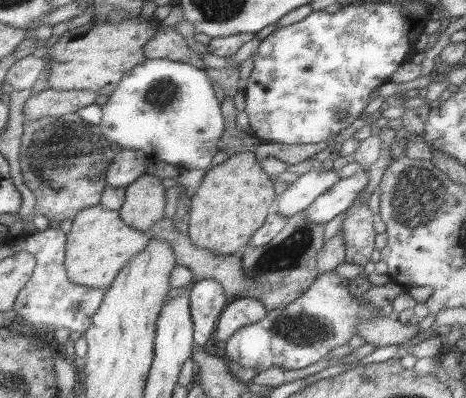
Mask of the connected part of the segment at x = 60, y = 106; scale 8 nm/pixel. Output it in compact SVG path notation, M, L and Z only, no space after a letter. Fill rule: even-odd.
M43 88L38 94L31 95L24 102L23 116L26 122L36 122L44 116L58 117L77 113L80 108L93 104L96 93L84 90L56 90Z

